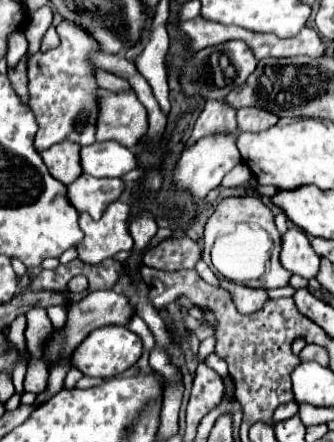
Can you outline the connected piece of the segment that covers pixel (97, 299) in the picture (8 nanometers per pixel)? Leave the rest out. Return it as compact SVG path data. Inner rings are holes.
M113 290L91 292L85 300L81 300L79 304L73 304L71 308L67 308L67 326L65 326L65 330L55 332L53 340L47 344L47 362L55 364L59 360L59 356L69 354L71 350L75 350L95 328L103 328L103 326L109 326L109 324L127 326L133 316L135 316L135 306L127 300L127 296L117 294Z

